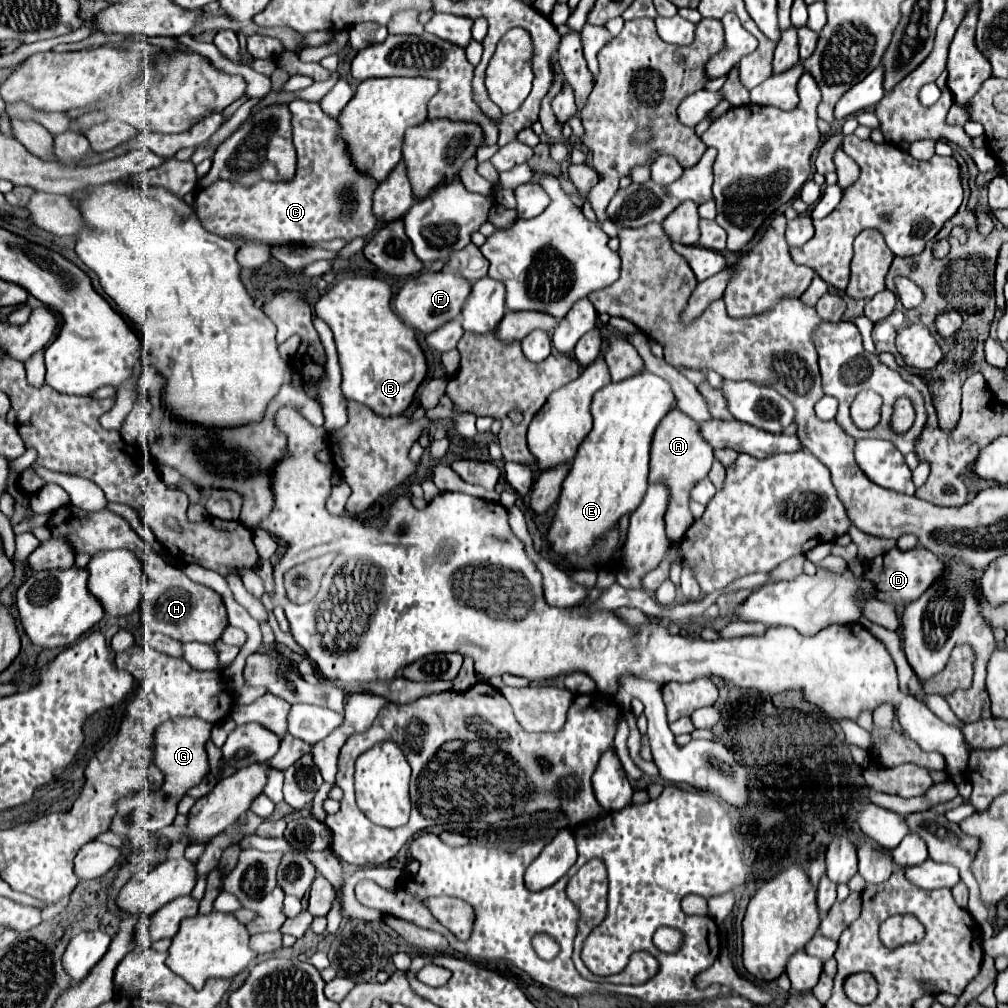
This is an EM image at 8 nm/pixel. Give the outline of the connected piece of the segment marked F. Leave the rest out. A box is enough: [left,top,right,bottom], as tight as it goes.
[394,271,472,333]

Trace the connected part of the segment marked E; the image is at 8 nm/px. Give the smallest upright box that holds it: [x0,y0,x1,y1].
[546,371,674,571]

